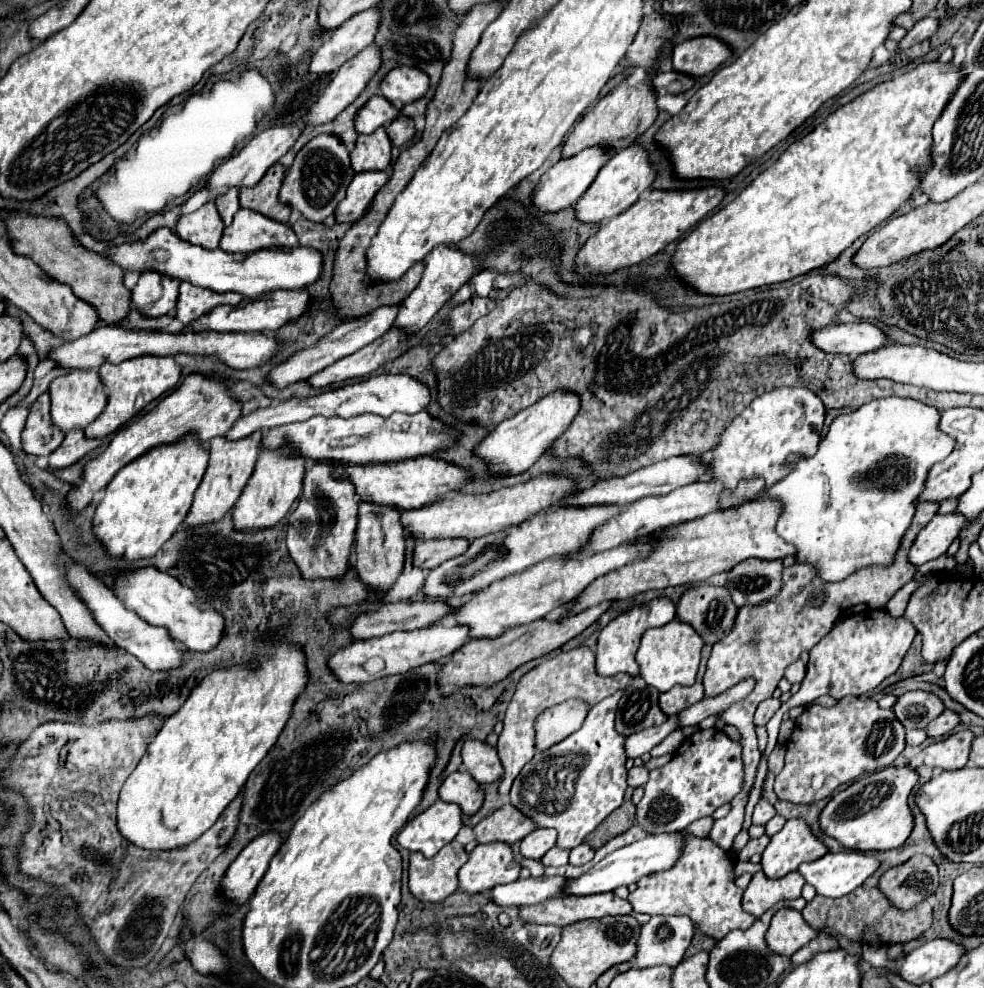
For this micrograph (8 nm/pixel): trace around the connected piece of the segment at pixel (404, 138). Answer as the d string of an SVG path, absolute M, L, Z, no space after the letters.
M401 115L399 119L395 119L395 121L387 127L387 135L389 135L389 139L391 139L391 143L393 143L395 147L403 147L405 143L413 141L415 133L417 133L417 131L415 131L413 119L409 119L409 117L405 117L405 115Z

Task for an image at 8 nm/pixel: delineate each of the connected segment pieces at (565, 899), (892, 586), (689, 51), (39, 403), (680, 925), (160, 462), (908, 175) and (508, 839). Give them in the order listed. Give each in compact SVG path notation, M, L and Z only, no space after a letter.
M615 893L554 897L535 906L519 907L519 919L533 925L571 925L581 919L597 919L605 915L625 915L633 907Z
M925 501L925 503L917 505L915 519L913 519L911 527L907 529L907 533L901 541L901 547L897 551L895 563L891 567L867 567L867 569L861 569L859 573L853 573L851 577L837 581L837 583L819 581L815 577L815 573L809 569L809 565L795 563L791 567L785 567L783 569L783 589L779 589L779 593L775 597L771 597L769 601L763 601L759 605L741 607L737 613L737 623L733 625L731 633L713 645L711 657L707 661L707 671L703 677L705 697L715 697L715 695L723 693L725 689L733 687L743 677L753 675L757 679L757 685L751 695L747 695L743 701L731 705L727 711L723 711L719 715L725 723L735 725L741 731L741 737L743 737L741 747L743 747L743 761L745 761L745 789L731 801L731 805L733 805L731 813L725 819L717 819L709 833L709 839L715 841L715 845L719 845L721 849L729 851L735 835L741 831L743 811L745 811L745 803L747 803L747 791L753 785L755 771L761 761L761 751L757 747L755 725L753 725L753 713L755 713L757 705L763 699L769 699L773 695L773 691L777 689L777 683L783 679L785 667L791 665L793 661L797 661L801 651L809 651L819 639L823 639L825 633L833 627L833 623L847 609L851 609L853 605L859 605L859 603L867 603L871 609L885 609L885 605L895 595L895 591L901 589L905 583L909 583L915 577L917 565L911 565L911 561L907 563L907 553L909 553L917 533L937 515L937 509L939 509L937 501Z
M695 37L673 49L673 69L687 75L707 75L733 57L733 51L715 37Z
M49 393L39 395L37 401L29 409L29 417L27 417L25 429L21 433L23 451L29 455L37 455L37 457L49 455L61 445L63 437L65 437L65 433L51 425Z
M655 915L641 927L637 941L637 967L667 965L675 969L693 939L693 923L687 915Z
M187 433L187 437L181 437L171 445L157 445L155 449L149 449L147 453L143 453L143 457L119 469L119 473L107 485L105 495L97 505L97 511L93 517L95 535L105 543L107 551L113 557L125 557L127 561L153 557L161 549L161 545L181 527L183 519L191 509L195 489L199 487L199 481L207 471L207 461L209 461L207 453L209 453L209 447L199 441L199 435Z
M941 61L919 63L911 71L899 75L897 79L879 83L873 89L869 89L867 93L855 97L851 103L839 107L821 125L817 125L809 135L805 135L803 139L791 143L783 151L783 155L769 169L765 169L749 187L745 187L739 193L739 197L735 201L731 201L729 205L721 207L711 217L703 219L679 243L679 247L677 247L675 255L673 255L673 265L677 269L677 275L683 277L689 285L693 285L699 293L729 295L729 293L735 293L735 291L747 291L747 289L755 289L755 287L761 287L761 285L781 283L781 281L793 279L797 275L803 275L803 273L807 273L811 269L817 269L817 267L833 261L841 251L851 247L853 241L857 241L861 235L869 233L871 229L881 225L885 219L889 219L913 195L913 191L919 189L919 173L915 173L915 169L929 169L931 167L931 125L939 119L939 113L943 113L943 105L947 103L947 97L951 97L951 93L955 93L955 85L959 85L959 81L963 79L963 73L959 73L959 69L963 69L963 67L955 65L953 61L947 61L947 63L941 63Z
M503 805L497 811L493 811L489 817L485 817L481 823L473 827L477 843L515 843L529 835L535 827L535 823L525 817L519 809L513 805Z

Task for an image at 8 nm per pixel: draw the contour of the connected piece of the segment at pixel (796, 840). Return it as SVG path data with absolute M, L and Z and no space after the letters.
M789 819L765 847L761 867L767 877L779 879L795 871L803 861L817 861L825 853L827 847L811 835L811 829L803 819Z

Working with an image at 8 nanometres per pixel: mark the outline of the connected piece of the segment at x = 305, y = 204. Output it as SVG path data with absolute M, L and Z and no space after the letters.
M317 135L295 155L291 169L283 179L279 201L283 201L283 205L301 211L301 215L311 221L323 221L325 217L335 213L353 177L355 171L349 165L349 151L341 143L341 139L335 135Z

